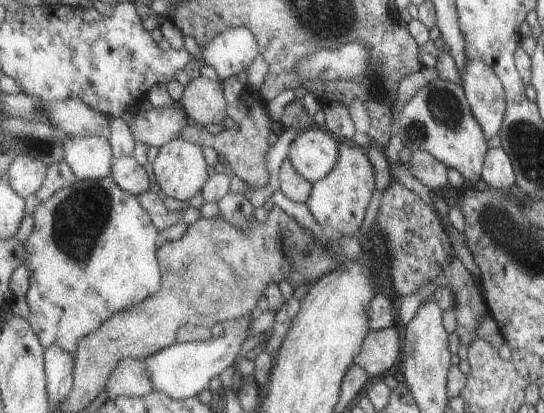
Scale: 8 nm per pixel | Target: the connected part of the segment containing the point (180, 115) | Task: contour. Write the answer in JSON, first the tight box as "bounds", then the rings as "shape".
{"bounds":[130,104,191,149],"shape":[[[181,104],[153,107],[146,112],[138,112],[131,122],[130,132],[135,141],[159,149],[183,134],[191,119]]]}

